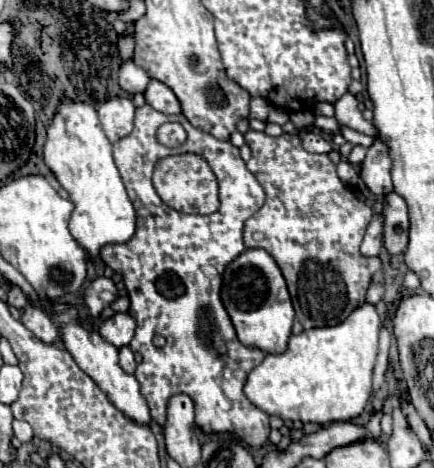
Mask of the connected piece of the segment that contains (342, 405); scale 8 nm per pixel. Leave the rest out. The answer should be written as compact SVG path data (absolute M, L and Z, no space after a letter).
M363 304L345 322L339 326L323 326L303 330L301 334L293 334L289 338L287 350L281 354L267 354L265 360L255 366L245 384L247 398L267 414L277 414L283 420L301 420L315 424L331 424L331 422L347 422L357 418L373 396L373 368L379 350L379 334L383 322L371 304Z

